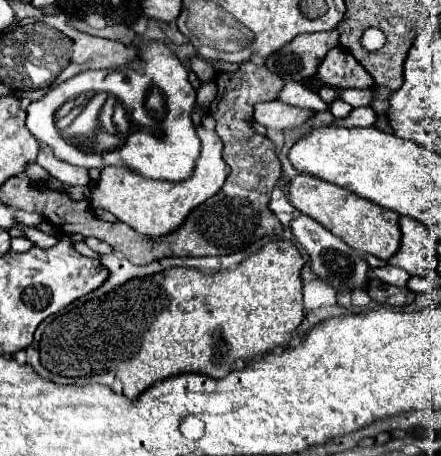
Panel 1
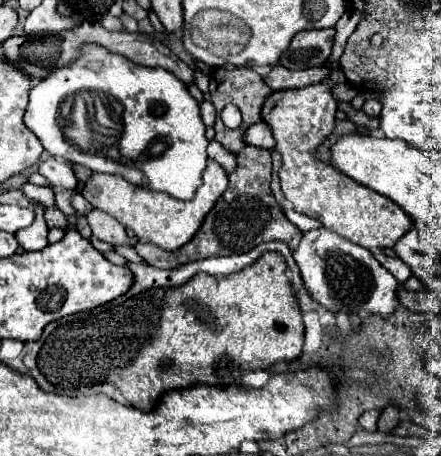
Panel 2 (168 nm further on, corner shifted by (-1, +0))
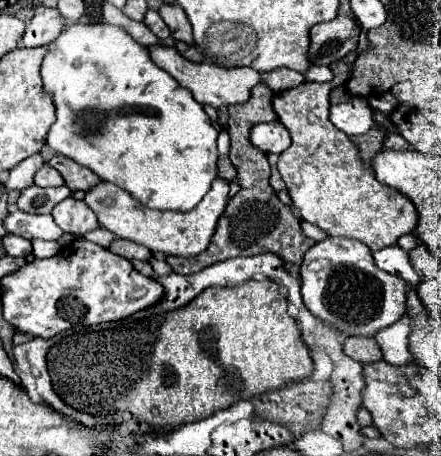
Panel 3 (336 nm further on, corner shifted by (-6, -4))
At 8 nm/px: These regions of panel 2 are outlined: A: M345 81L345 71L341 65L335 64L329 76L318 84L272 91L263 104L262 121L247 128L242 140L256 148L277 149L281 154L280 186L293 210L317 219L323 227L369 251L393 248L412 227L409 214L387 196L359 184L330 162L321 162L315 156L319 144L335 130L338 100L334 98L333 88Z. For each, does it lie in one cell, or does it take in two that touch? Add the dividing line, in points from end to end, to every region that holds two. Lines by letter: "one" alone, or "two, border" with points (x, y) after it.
A: two, border (262, 121), (266, 123), (272, 132), (276, 142), (275, 148)

